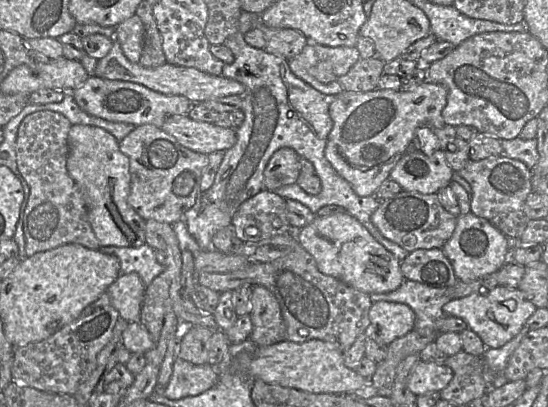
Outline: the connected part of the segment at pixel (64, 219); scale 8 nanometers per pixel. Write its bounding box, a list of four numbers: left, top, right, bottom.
[16,110,101,257]

